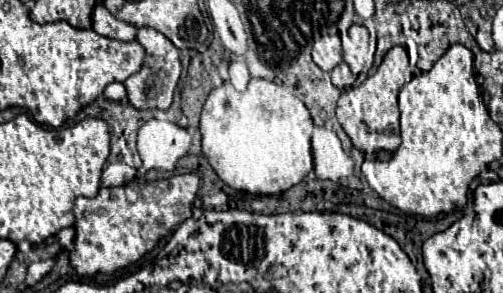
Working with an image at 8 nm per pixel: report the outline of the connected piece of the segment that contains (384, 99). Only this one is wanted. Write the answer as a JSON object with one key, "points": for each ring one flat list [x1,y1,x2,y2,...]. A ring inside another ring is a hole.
{"points":[[393,46,373,76,369,76,361,86,345,90,337,100,337,120,351,138,353,146,363,154,373,154,379,150,393,152,401,144,397,94,401,86,413,77,409,70,409,59,409,53,403,46]]}

